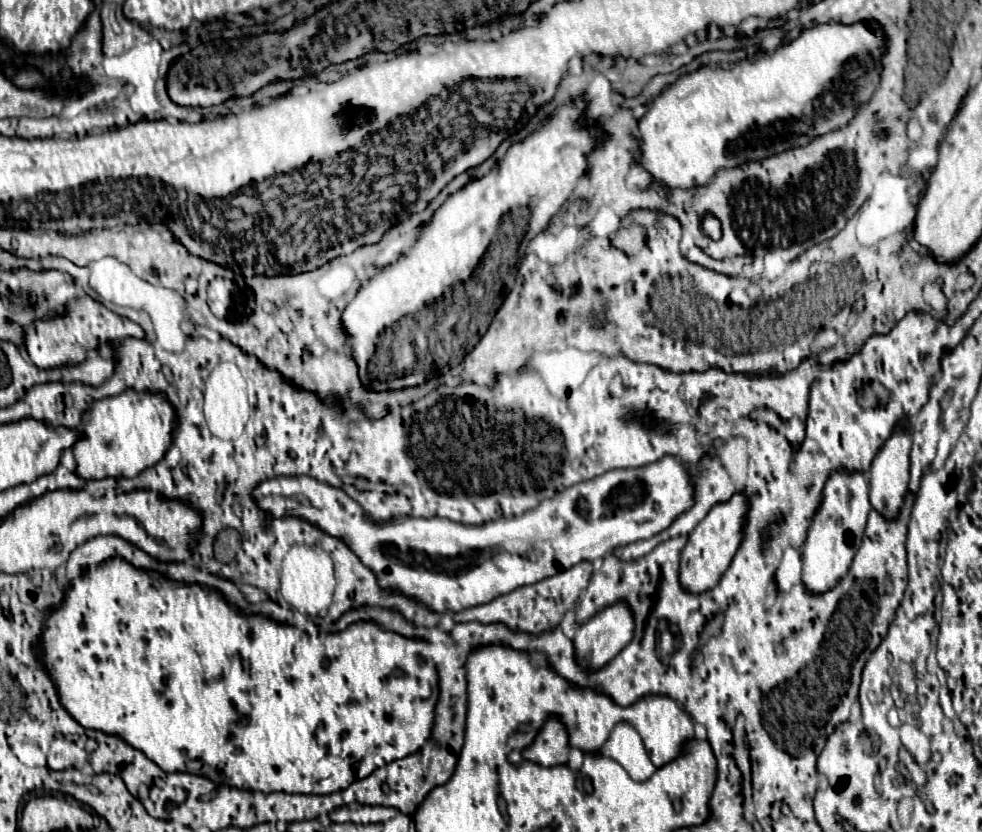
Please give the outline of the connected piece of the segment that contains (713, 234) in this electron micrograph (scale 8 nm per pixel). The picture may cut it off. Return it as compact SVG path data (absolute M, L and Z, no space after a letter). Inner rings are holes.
M704 214L702 216L702 230L704 230L704 234L708 234L714 240L718 240L718 236L720 236L720 224L710 214Z

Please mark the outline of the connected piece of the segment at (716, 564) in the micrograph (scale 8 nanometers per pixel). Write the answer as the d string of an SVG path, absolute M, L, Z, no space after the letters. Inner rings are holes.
M744 490L734 492L730 500L712 506L706 518L688 534L688 544L682 550L682 562L680 562L680 580L688 592L702 594L720 582L722 574L728 570L734 554L738 552L744 540L748 510L750 510L750 500L746 492Z

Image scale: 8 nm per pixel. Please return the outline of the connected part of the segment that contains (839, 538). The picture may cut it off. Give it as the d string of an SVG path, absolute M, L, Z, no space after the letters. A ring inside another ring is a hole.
M834 470L824 484L820 506L802 546L802 582L808 592L826 592L848 572L852 558L860 548L870 510L872 506L864 474L856 470Z

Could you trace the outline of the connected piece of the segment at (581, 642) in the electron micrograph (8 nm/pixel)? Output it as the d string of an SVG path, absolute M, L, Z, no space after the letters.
M618 600L612 606L602 608L594 618L584 622L574 636L574 648L576 648L576 660L578 664L586 664L590 670L602 668L606 662L610 662L632 638L634 638L636 622L634 622L634 610L626 600Z

